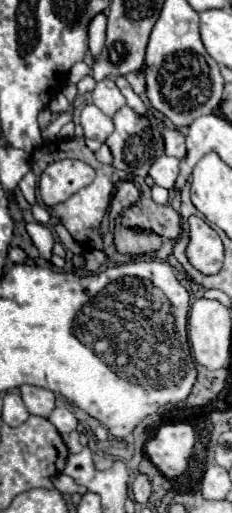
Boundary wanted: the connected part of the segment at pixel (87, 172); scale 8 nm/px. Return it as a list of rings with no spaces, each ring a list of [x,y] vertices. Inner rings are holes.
[[[58,160],[48,164],[38,181],[38,193],[47,206],[68,200],[94,180],[94,168],[82,160]]]

